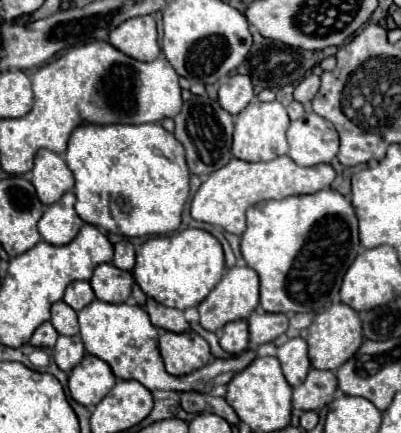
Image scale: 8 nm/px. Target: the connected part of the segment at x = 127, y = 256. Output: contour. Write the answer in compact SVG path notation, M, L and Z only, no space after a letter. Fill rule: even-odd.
M122 240L114 246L112 264L120 270L132 270L134 268L134 246L128 240Z

